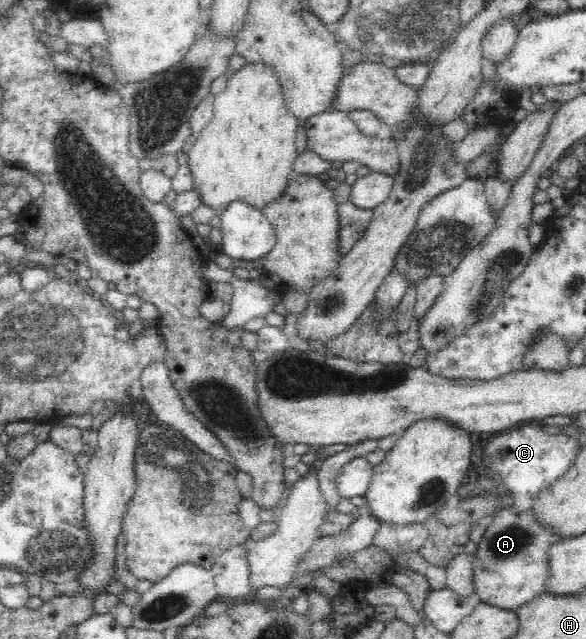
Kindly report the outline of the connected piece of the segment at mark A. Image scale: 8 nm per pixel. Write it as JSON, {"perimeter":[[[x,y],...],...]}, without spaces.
{"perimeter":[[[514,505],[500,511],[477,543],[473,559],[474,599],[498,608],[515,610],[545,591],[549,579],[548,551],[553,530],[538,522],[529,508],[518,511]]]}

